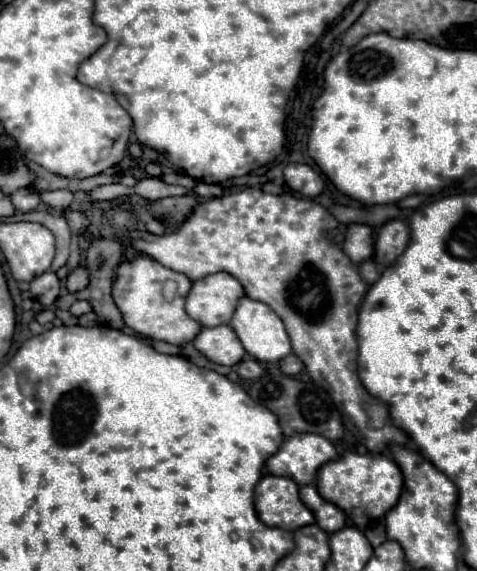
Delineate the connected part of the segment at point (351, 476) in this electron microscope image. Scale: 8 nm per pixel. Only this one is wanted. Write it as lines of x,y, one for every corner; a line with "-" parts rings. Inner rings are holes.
348,451
340,459
328,461
320,467
316,487
324,499
336,503
336,507
340,507
353,524
363,530
374,520
384,517
396,505
400,487
404,487
404,479
392,457
372,453
358,455

